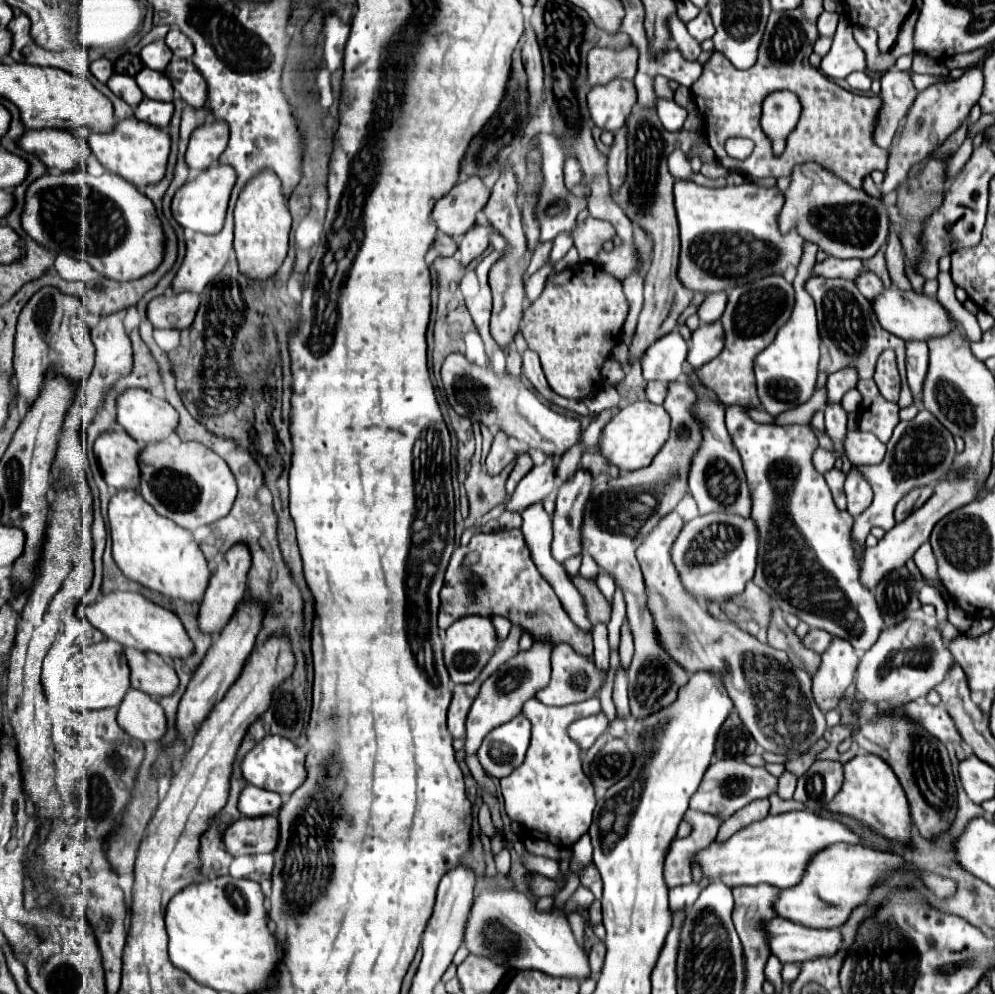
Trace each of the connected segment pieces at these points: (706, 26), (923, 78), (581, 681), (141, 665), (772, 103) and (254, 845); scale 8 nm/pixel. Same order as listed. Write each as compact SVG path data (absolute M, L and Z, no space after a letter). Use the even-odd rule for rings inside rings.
M706 8L700 12L698 18L690 20L686 24L686 28L688 28L690 36L696 38L698 42L704 42L704 40L708 40L708 38L714 36L714 26L712 26L712 20L710 20L710 14L708 14Z
M910 72L910 76L912 76L912 84L914 84L914 88L916 88L918 92L922 92L922 90L924 90L926 86L930 86L930 84L950 80L950 78L938 78L938 76L928 76L928 74L916 74L916 72Z
M558 644L552 650L550 682L536 694L536 700L548 706L582 702L598 692L600 680L602 674L590 658L578 656L568 644Z
M124 648L124 656L130 666L130 686L150 694L152 698L172 696L178 688L178 676L166 660L156 652L140 652L136 648Z
M778 90L766 96L762 104L762 130L772 142L772 150L776 156L782 154L786 146L788 134L796 128L800 118L800 100L790 90Z
M274 816L240 818L224 830L222 842L232 856L272 852L278 842L278 820Z

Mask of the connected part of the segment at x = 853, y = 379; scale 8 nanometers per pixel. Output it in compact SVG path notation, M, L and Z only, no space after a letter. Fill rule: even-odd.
M844 368L840 372L830 374L826 380L828 404L838 404L848 390L856 388L856 382L858 382L858 376L856 376L854 368Z

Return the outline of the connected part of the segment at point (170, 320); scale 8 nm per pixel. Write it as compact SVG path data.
M192 292L164 294L148 304L148 320L154 328L176 328L184 330L192 324L198 310L200 298Z

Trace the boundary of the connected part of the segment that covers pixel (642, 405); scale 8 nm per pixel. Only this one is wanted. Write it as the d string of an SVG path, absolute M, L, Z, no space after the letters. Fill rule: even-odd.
M648 400L632 402L628 406L624 406L604 426L602 436L600 436L600 446L602 446L604 456L612 464L616 464L622 472L632 472L632 470L644 468L652 462L652 458L660 452L660 448L668 440L668 432L670 432L670 420L668 420L668 412L664 410L664 406L652 404Z

